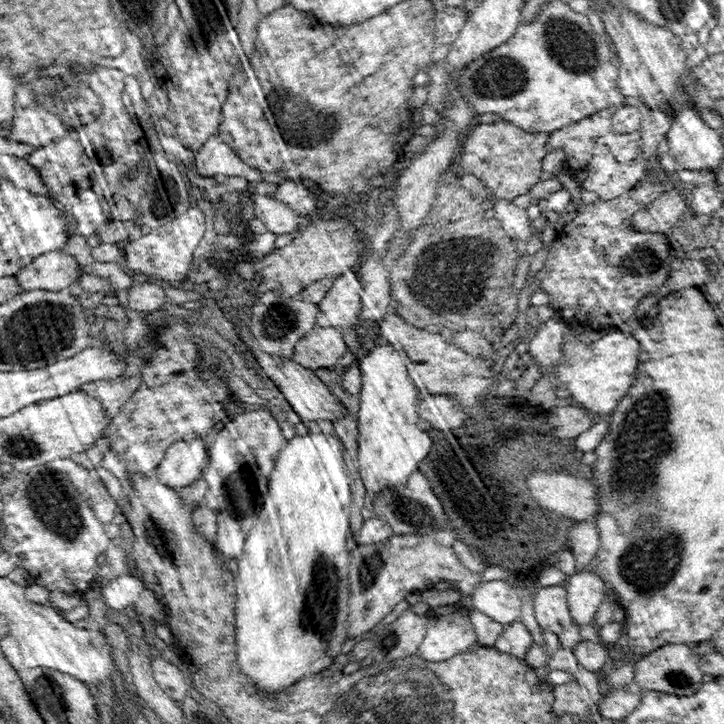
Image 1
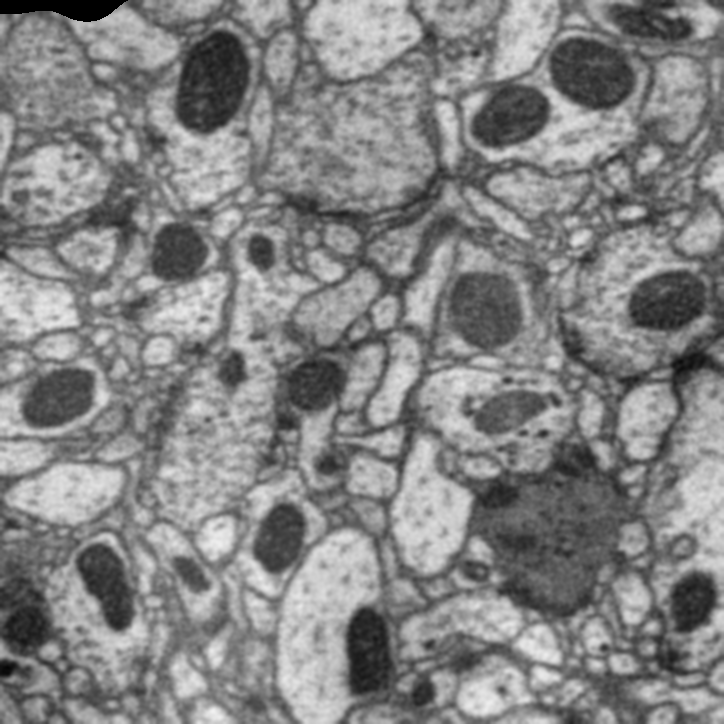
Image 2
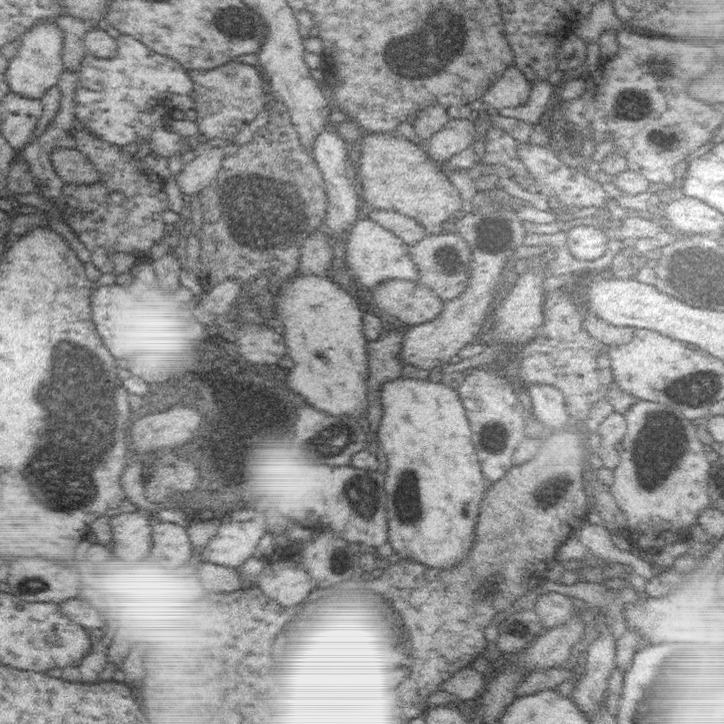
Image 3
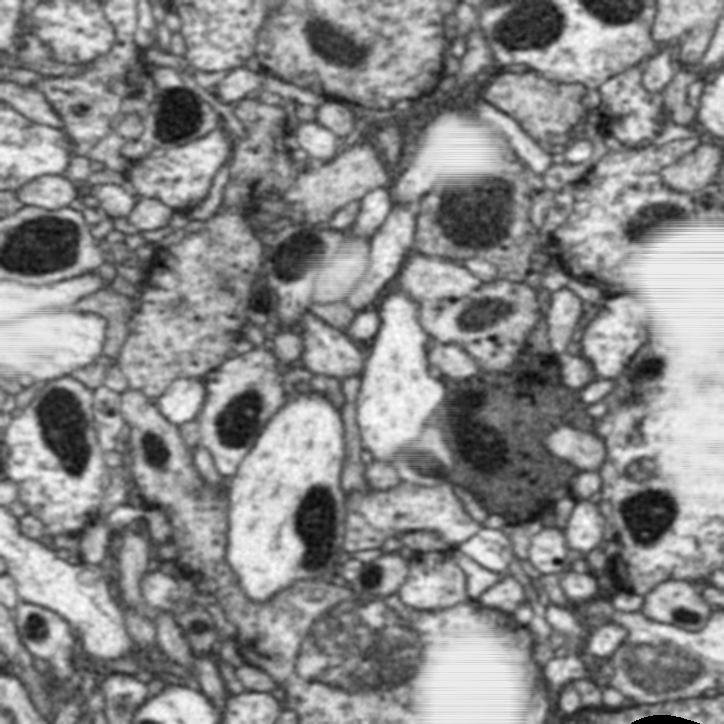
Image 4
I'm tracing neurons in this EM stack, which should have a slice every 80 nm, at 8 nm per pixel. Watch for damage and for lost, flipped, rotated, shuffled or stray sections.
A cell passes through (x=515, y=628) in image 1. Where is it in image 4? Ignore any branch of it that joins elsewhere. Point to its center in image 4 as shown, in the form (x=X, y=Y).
(x=508, y=594)

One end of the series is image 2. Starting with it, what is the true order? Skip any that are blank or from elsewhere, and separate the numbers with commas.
2, 4, 1, 3

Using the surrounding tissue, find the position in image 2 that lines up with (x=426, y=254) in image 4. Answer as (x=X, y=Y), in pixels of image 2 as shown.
(x=440, y=359)

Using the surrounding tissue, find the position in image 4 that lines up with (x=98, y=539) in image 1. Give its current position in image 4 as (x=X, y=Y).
(x=101, y=467)

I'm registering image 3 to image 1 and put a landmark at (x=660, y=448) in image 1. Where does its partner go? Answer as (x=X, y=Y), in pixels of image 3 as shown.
(x=62, y=396)

